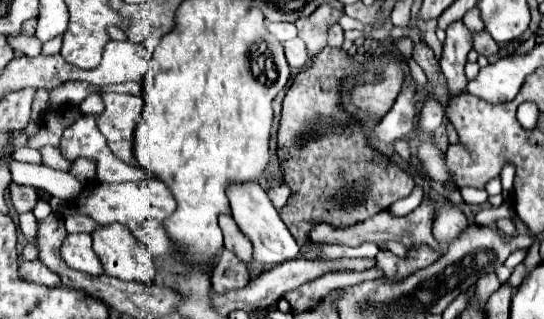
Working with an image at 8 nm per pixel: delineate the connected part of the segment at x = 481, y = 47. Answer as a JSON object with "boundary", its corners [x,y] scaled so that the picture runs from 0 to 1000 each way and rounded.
{"boundary":[[[884,97],[869,116],[869,154],[873,154],[881,172],[899,179],[917,163],[917,141],[908,122],[895,103],[895,97]]]}

